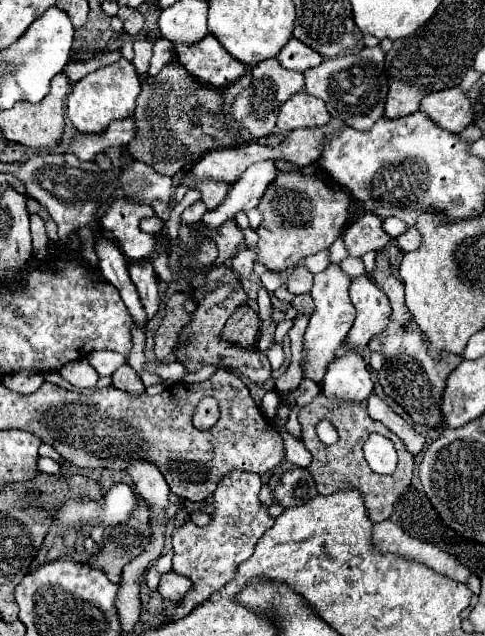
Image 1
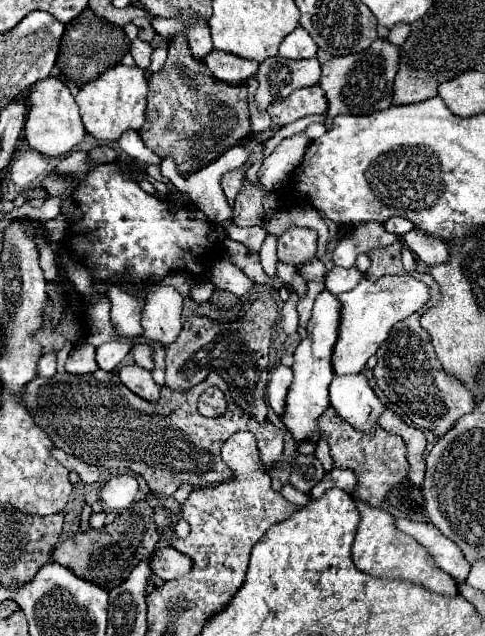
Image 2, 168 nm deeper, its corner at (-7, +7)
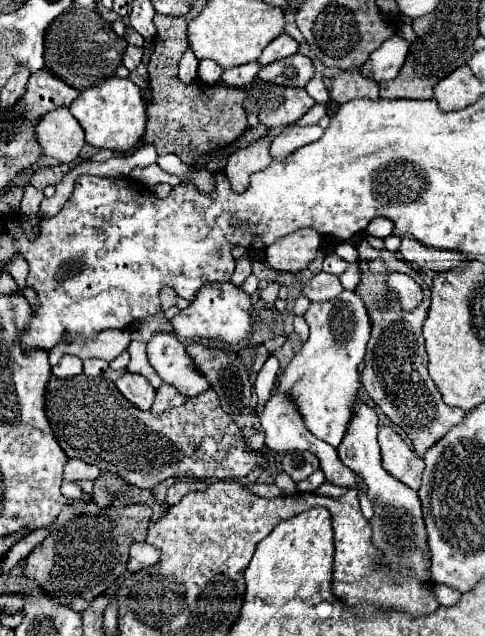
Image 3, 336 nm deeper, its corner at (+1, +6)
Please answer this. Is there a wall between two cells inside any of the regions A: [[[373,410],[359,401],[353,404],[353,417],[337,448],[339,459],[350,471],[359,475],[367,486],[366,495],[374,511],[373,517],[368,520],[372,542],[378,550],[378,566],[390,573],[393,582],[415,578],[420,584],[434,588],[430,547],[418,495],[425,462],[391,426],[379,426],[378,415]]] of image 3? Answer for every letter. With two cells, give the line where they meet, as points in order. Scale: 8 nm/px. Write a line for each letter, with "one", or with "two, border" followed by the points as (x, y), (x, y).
A: two, border (378, 425), (376, 438), (381, 465), (392, 476), (417, 490)

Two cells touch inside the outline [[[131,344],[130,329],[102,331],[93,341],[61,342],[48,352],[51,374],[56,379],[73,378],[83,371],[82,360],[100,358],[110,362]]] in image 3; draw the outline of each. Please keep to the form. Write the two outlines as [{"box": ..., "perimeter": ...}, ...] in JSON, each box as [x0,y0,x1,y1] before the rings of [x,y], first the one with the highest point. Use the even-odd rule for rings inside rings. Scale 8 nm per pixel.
[{"box":[48,329,131,365],"perimeter":[[[109,329],[102,331],[93,341],[80,342],[80,340],[70,340],[70,342],[61,342],[48,352],[49,364],[57,365],[57,362],[63,355],[73,354],[79,359],[100,358],[110,362],[118,357],[122,351],[127,350],[131,344],[130,329]]]},{"box":[51,354,82,379],"perimeter":[[[67,354],[61,357],[57,365],[52,366],[51,374],[56,379],[69,379],[80,375],[82,371],[82,359],[79,359],[76,355]]]}]

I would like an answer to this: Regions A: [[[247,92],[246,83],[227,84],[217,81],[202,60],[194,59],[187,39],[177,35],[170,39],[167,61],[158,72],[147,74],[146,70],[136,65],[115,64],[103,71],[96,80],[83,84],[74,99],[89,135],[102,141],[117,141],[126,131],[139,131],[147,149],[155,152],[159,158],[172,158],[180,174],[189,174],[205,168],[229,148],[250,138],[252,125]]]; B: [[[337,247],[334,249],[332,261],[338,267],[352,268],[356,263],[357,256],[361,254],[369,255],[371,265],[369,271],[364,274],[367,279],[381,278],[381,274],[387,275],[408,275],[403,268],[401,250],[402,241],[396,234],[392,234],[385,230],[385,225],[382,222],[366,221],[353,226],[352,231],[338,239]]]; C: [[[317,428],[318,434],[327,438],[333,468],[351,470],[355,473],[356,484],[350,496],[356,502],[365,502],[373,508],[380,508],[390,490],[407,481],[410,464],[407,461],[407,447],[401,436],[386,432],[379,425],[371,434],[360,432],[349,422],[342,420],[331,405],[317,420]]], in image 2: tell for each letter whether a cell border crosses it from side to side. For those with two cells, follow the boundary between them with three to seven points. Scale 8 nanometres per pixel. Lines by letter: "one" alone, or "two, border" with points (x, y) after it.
A: two, border (148, 74), (144, 121), (139, 131)
B: two, border (399, 238), (388, 245), (374, 248), (368, 254)
C: one

